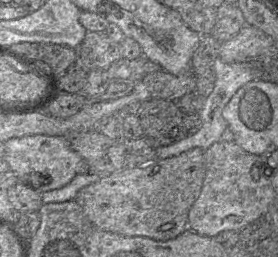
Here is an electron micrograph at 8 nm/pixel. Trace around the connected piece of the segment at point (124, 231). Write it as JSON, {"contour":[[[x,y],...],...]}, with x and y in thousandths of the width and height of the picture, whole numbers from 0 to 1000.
{"contour":[[[716,572],[522,646],[450,650],[295,732],[266,774],[349,887],[442,918],[626,930],[676,883],[676,829],[712,770],[734,689],[734,588]]]}

